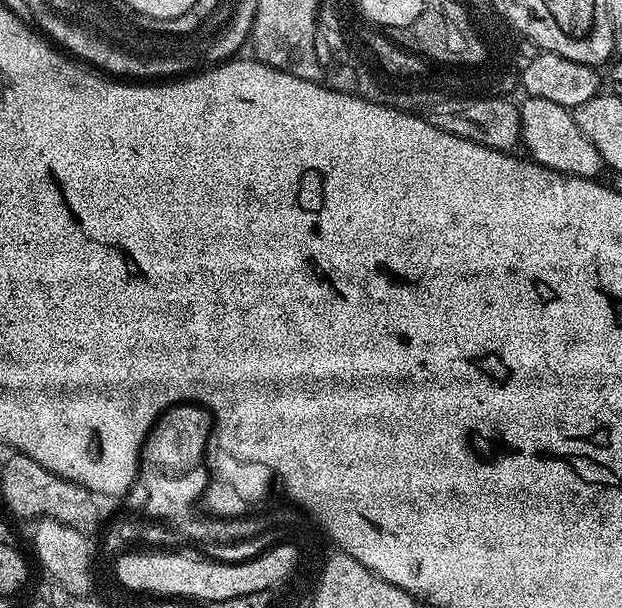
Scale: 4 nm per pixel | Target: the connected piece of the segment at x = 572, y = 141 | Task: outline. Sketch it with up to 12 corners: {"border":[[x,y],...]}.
{"border":[[526,97],[521,146],[535,163],[598,179],[604,164],[573,110]]}

